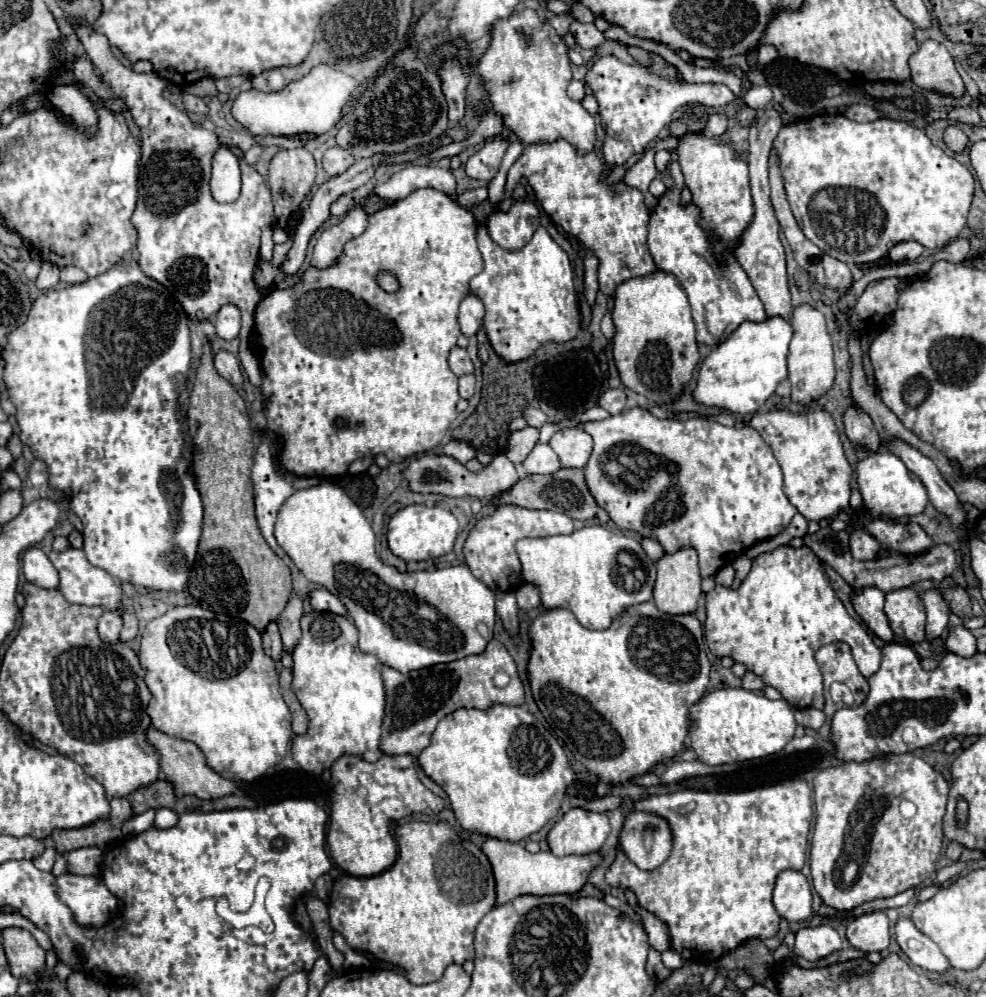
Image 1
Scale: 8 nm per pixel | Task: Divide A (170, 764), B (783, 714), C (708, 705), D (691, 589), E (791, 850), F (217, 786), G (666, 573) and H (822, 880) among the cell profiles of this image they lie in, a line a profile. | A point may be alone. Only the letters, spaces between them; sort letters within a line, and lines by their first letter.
A F
B C
D G
E
H

